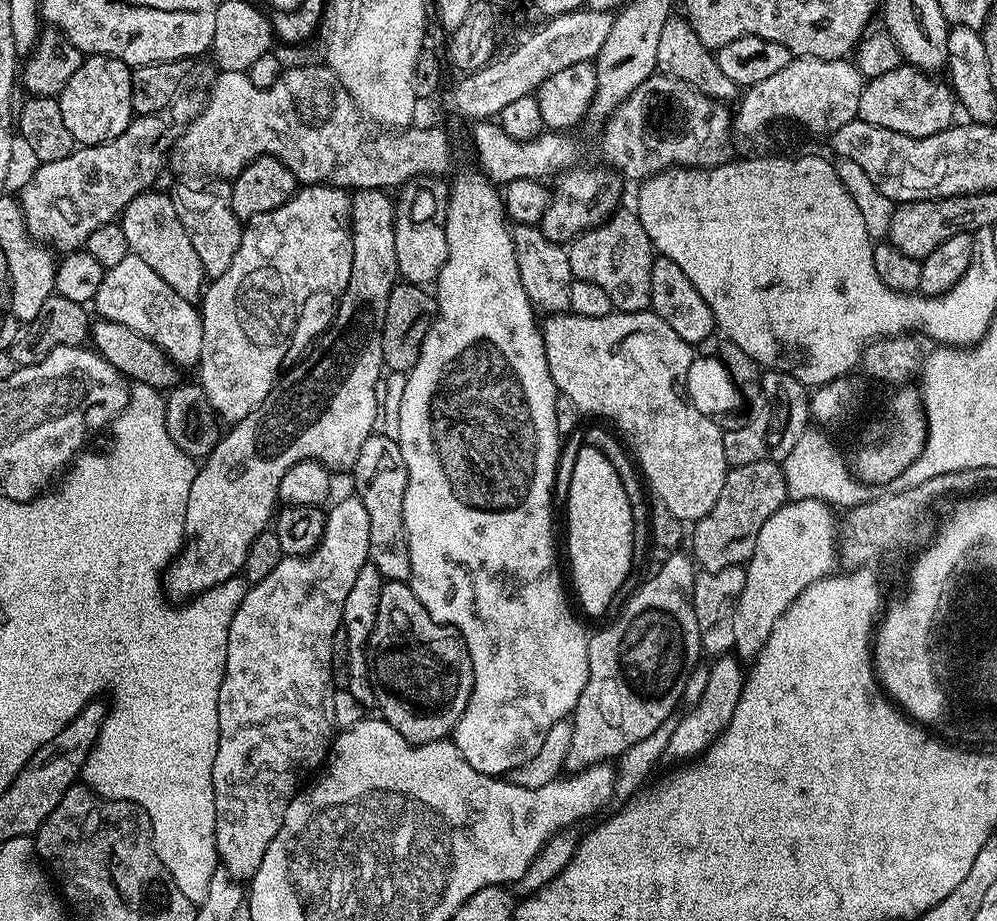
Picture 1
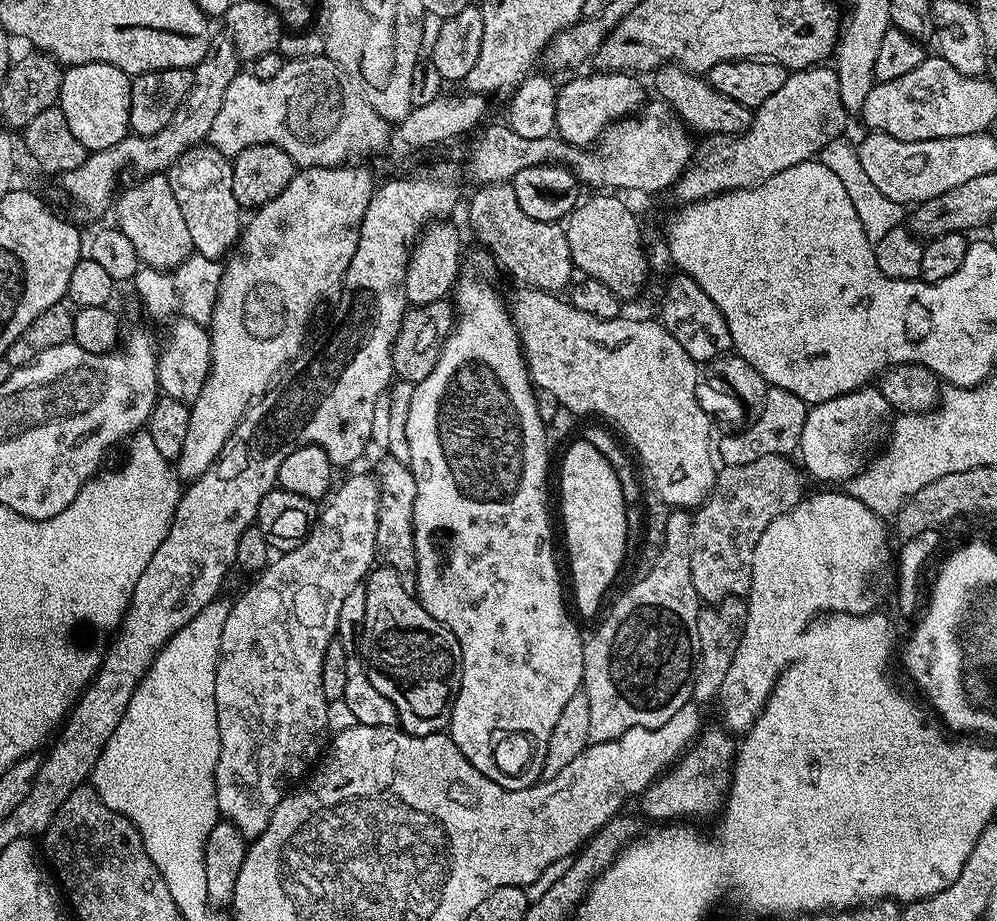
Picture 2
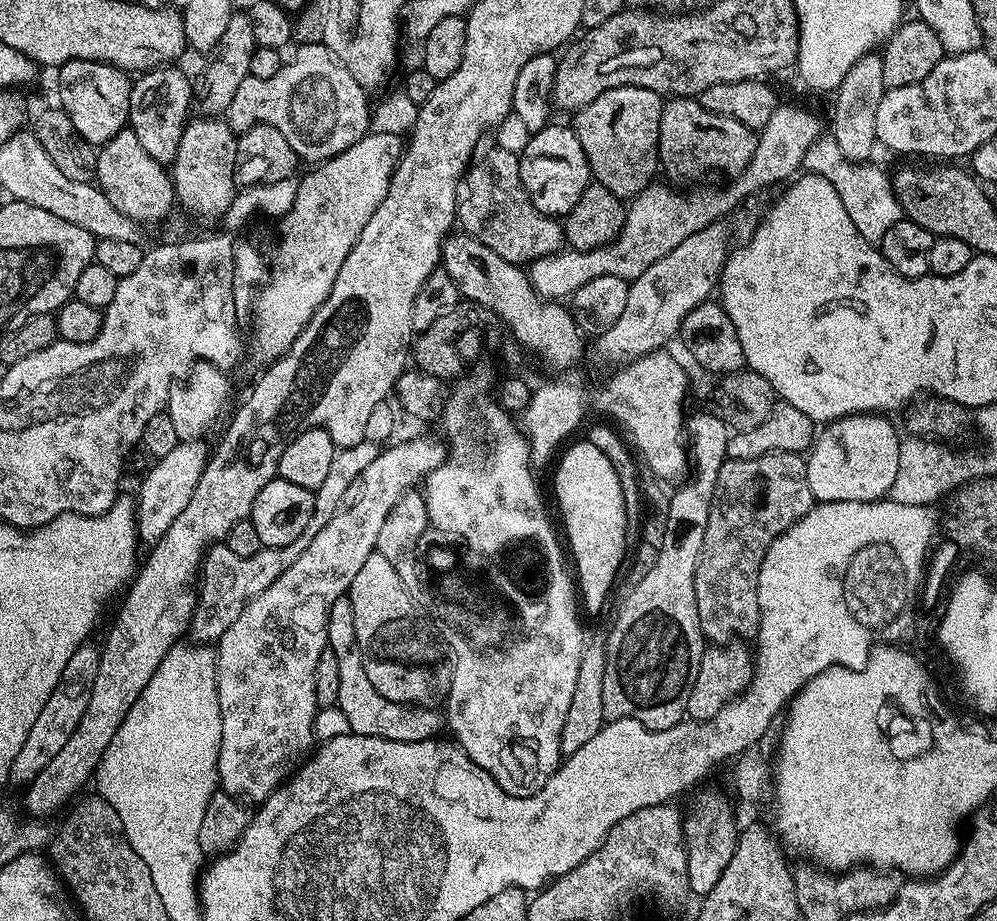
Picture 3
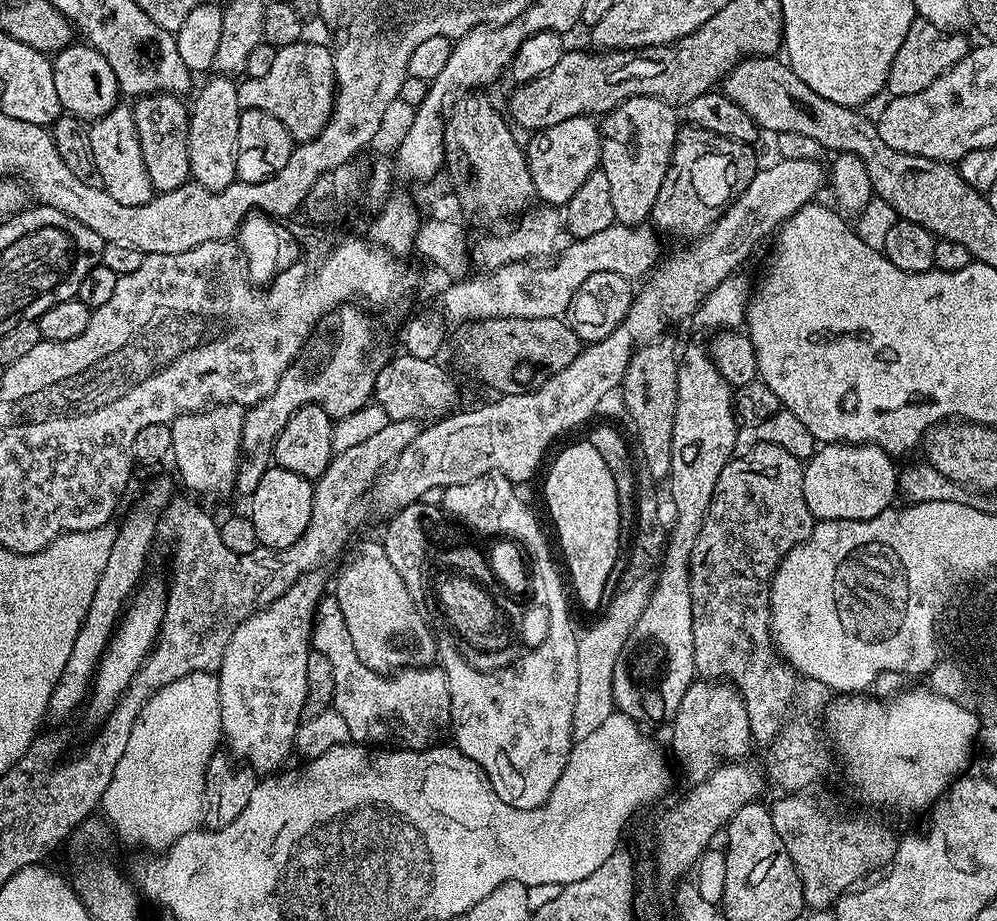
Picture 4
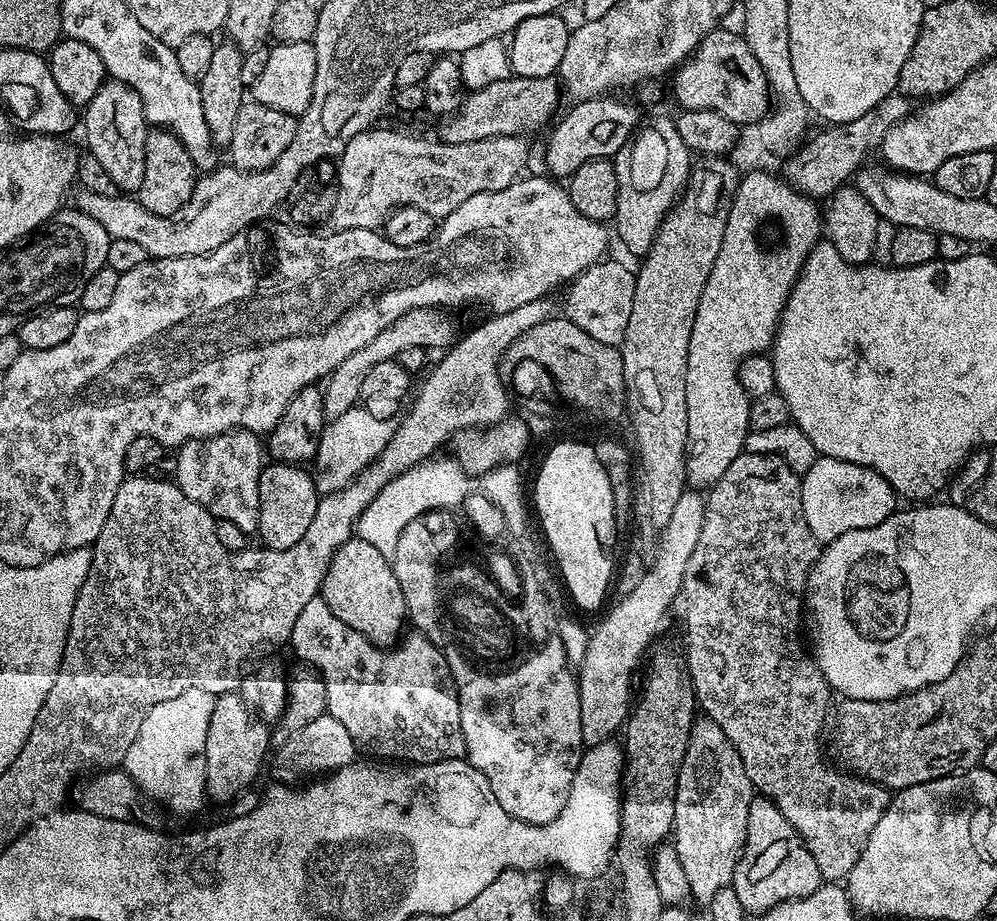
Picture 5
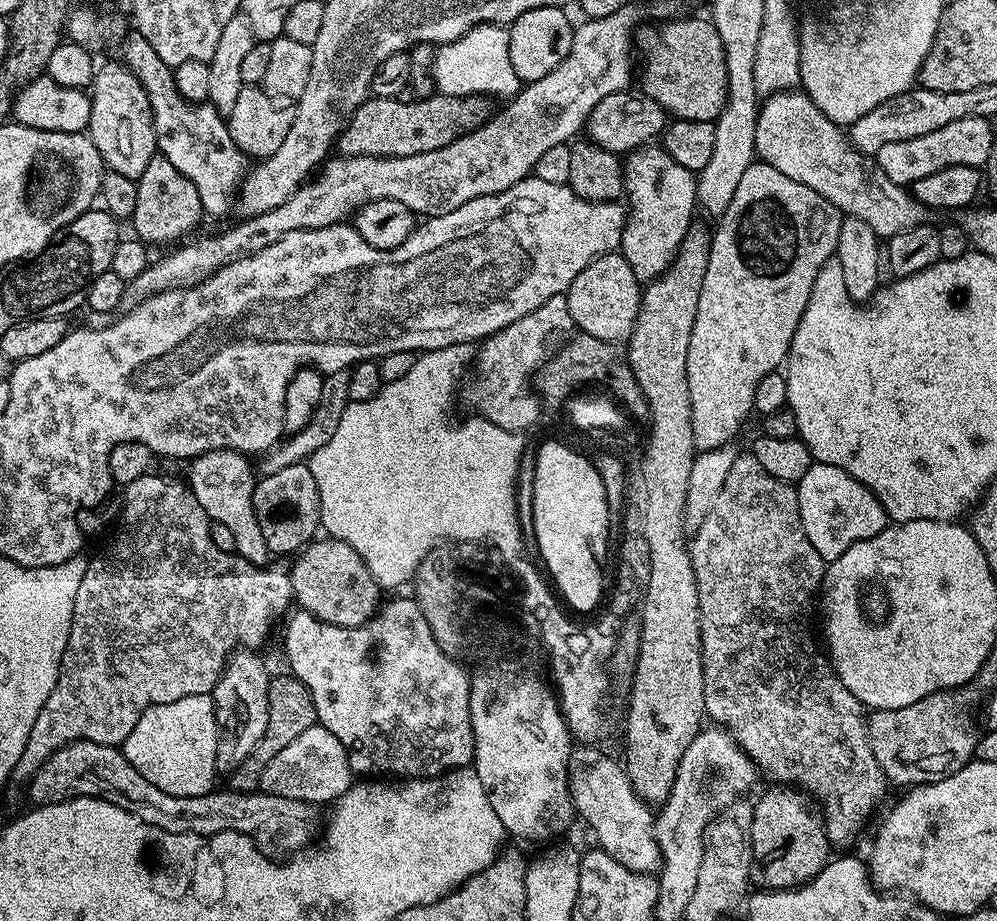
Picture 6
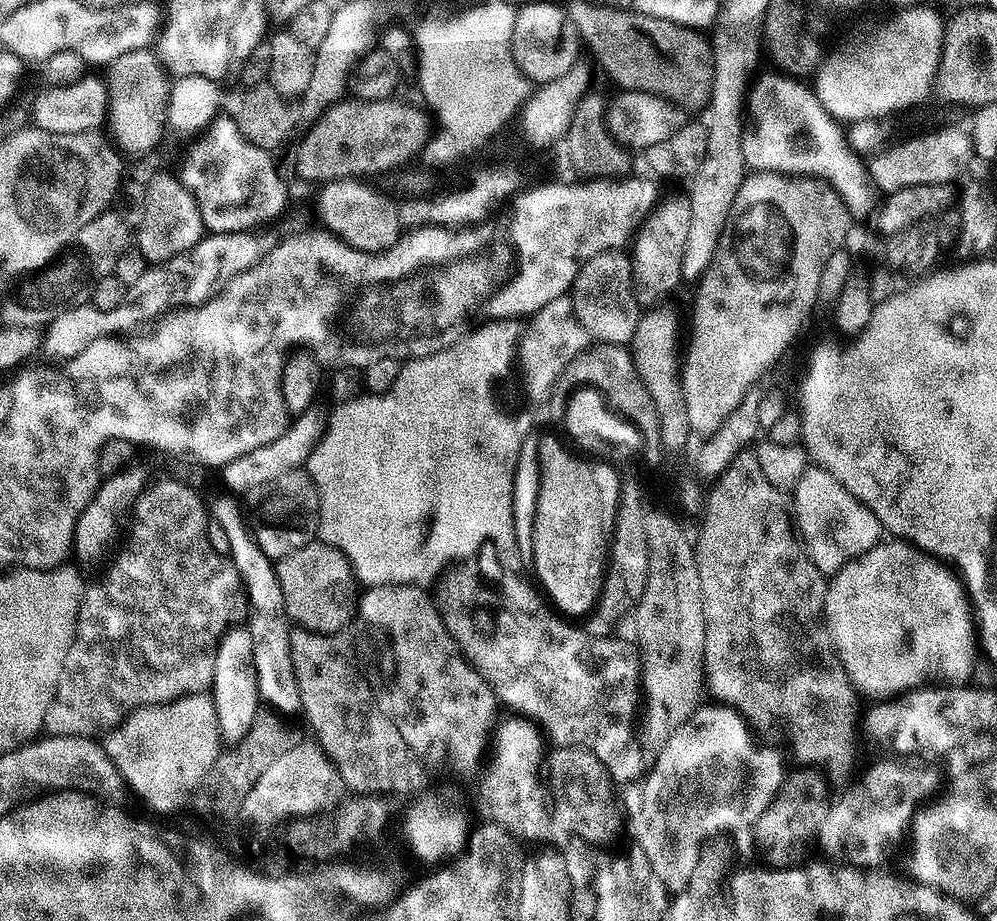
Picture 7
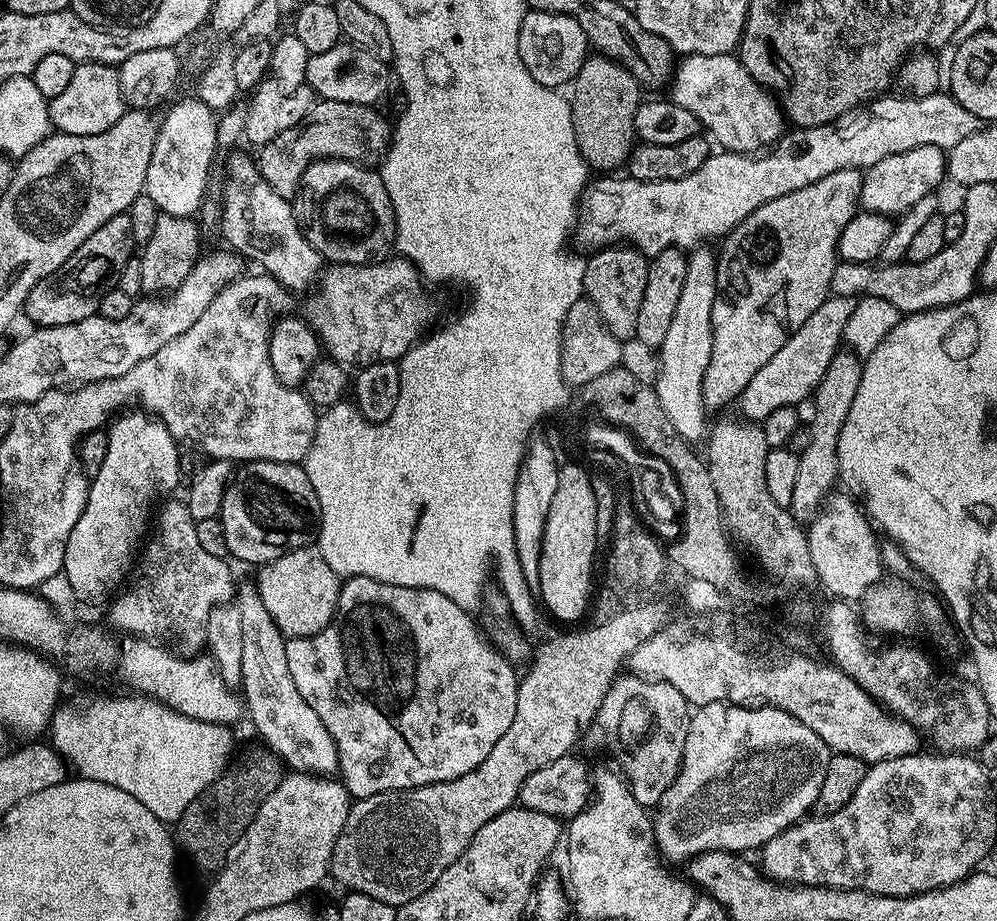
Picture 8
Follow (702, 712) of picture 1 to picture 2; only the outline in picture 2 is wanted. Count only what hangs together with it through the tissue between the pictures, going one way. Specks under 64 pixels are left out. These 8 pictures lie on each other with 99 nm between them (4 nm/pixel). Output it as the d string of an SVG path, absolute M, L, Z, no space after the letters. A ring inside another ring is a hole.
M705 727L688 751L640 793L638 803L646 815L665 816L665 821L676 822L681 818L692 818L688 816L715 817L723 809L732 785L732 765L738 744L723 727L720 728Z

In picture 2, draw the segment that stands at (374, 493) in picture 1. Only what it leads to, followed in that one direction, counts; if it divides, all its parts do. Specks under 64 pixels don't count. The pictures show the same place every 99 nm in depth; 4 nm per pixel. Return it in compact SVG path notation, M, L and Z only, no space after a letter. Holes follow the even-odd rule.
M389 454L382 455L376 464L374 479L380 485L378 502L378 534L376 535L376 555L387 567L398 570L402 586L406 591L416 591L416 535L414 534L414 498L418 486L408 465L398 462Z

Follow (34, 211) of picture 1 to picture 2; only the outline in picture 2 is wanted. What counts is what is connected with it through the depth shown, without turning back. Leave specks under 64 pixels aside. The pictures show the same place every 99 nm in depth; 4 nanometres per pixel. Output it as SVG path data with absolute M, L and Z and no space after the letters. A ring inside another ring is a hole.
M227 34L213 35L208 44L206 58L198 62L192 74L192 85L174 118L158 130L153 136L137 136L129 134L122 142L110 146L106 150L91 153L76 170L63 173L64 188L89 212L92 216L100 216L111 209L114 197L117 195L116 183L120 180L123 168L133 168L136 174L164 174L168 167L187 148L197 147L207 141L210 126L214 126L214 118L218 118L218 110L222 110L222 98L226 98L226 90L230 82L238 75L242 68L240 55L236 52L234 42Z

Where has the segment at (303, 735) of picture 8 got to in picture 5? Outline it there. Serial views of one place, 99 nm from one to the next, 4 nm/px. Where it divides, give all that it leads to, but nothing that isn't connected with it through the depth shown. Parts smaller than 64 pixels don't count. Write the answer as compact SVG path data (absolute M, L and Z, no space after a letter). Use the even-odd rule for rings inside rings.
M237 428L234 432L223 432L205 440L188 440L180 445L176 456L176 476L174 483L180 487L182 494L198 506L202 506L217 520L234 522L242 531L252 534L260 526L260 469L266 460L266 448L261 437L254 432Z

